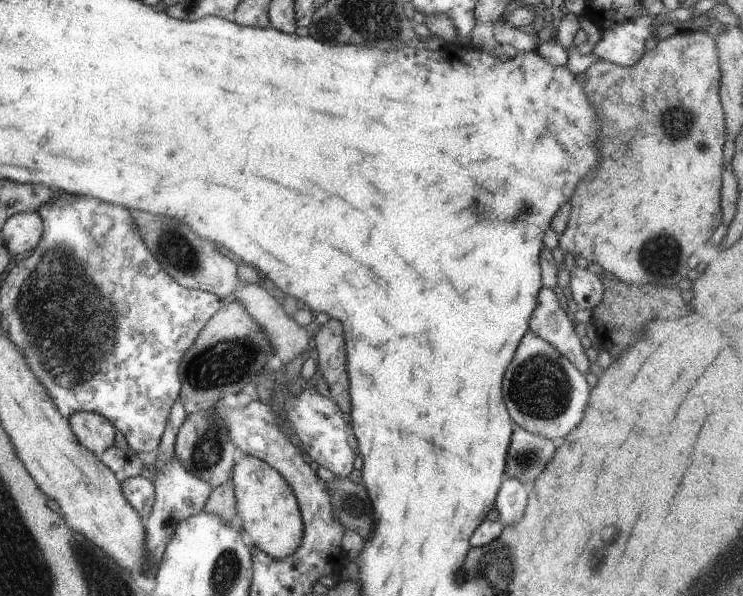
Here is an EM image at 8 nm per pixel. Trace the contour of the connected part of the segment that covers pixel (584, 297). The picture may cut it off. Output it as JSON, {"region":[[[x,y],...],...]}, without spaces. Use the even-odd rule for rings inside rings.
{"region":[[[577,266],[572,268],[570,290],[580,309],[593,309],[604,298],[604,284],[602,284],[601,277],[593,274],[589,269]]]}

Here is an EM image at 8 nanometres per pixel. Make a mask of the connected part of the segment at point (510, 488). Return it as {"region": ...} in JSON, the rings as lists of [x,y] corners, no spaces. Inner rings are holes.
{"region":[[[505,478],[496,496],[496,510],[500,515],[498,521],[505,527],[506,524],[518,522],[524,514],[526,502],[528,502],[528,488],[520,480]]]}

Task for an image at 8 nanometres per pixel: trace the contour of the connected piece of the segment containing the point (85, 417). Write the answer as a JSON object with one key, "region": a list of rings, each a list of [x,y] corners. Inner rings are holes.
{"region":[[[74,412],[69,416],[71,429],[82,446],[97,455],[114,445],[116,427],[94,412]]]}

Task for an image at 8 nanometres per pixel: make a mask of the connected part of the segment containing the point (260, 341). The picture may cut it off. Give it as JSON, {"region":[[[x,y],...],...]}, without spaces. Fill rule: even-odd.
{"region":[[[233,301],[218,309],[218,312],[204,324],[194,344],[184,352],[178,374],[180,374],[179,399],[187,407],[222,400],[228,394],[252,391],[256,378],[264,374],[267,363],[276,364],[274,348],[264,336],[258,322],[246,312],[240,302]]]}

